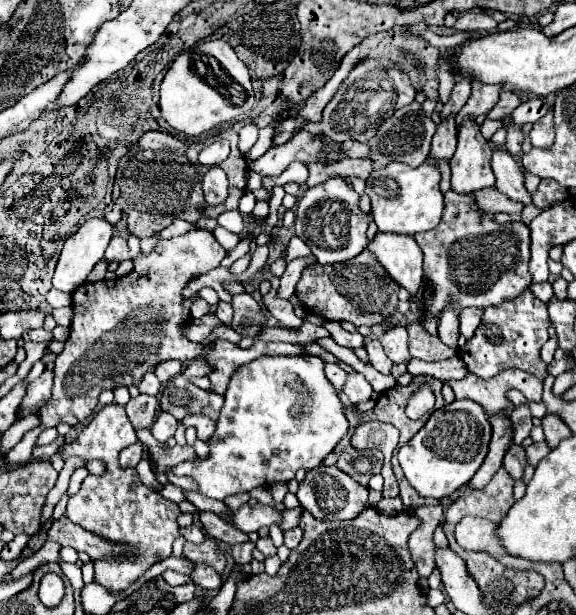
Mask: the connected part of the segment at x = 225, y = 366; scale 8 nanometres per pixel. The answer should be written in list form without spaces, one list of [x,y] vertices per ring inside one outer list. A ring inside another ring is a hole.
[[[256,338],[256,342],[250,348],[242,350],[242,348],[238,348],[236,344],[228,342],[228,340],[218,340],[204,354],[204,360],[212,368],[212,372],[208,374],[208,378],[210,378],[210,388],[208,390],[216,392],[216,394],[224,394],[232,374],[236,372],[236,368],[246,364],[246,362],[252,362],[252,360],[264,356],[264,354],[306,356],[306,350],[302,346],[284,344],[284,342],[276,342],[276,344],[262,342],[260,338]]]

